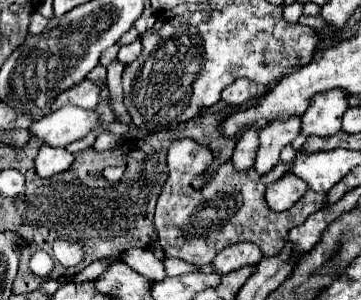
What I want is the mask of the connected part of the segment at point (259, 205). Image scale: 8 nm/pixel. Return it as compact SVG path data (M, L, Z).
M178 139L168 149L168 181L156 203L156 231L158 243L166 251L166 257L176 257L194 265L208 265L228 245L238 241L250 241L260 247L266 257L278 255L286 245L290 229L302 225L312 213L320 211L328 203L328 195L306 191L298 203L284 213L272 211L264 199L264 191L270 183L278 181L290 171L292 163L278 163L266 175L258 175L254 169L238 171L232 161L226 161L212 175L210 183L202 191L194 191L190 181L200 175L212 163L212 151L192 139Z

